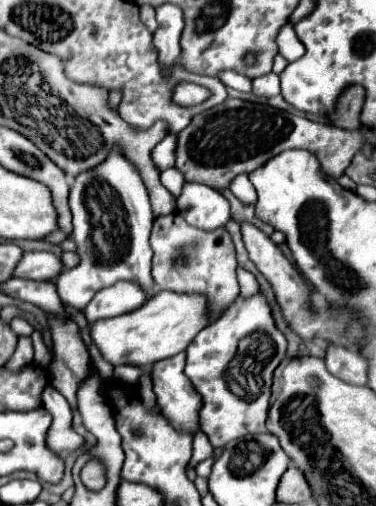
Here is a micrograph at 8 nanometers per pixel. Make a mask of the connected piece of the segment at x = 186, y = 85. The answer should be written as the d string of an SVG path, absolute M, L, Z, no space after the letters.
M180 82L172 90L174 104L202 104L204 100L208 100L208 96L212 96L212 92L208 92L208 88L190 84L190 82Z

